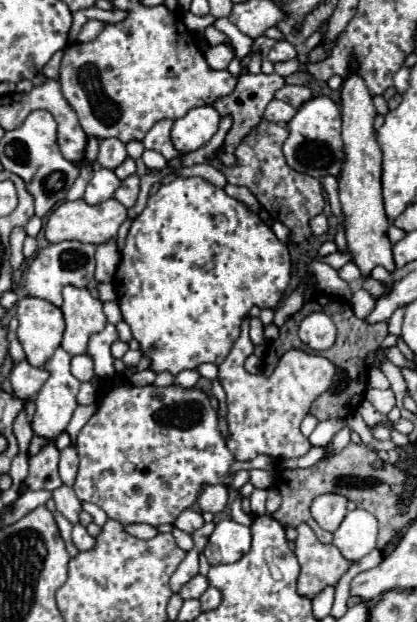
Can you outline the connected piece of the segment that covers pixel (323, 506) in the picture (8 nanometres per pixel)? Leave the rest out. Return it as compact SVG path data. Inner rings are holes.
M323 494L313 500L311 514L323 530L335 532L347 514L347 498L339 494Z

